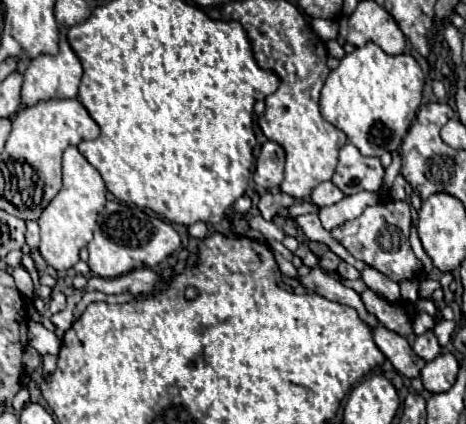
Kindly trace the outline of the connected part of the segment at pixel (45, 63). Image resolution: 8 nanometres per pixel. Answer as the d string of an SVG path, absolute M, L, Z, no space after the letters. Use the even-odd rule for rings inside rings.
M62 38L60 40L60 52L56 56L46 56L46 54L38 56L26 68L22 90L20 90L22 104L24 106L36 106L38 102L44 102L44 100L76 98L78 86L80 86L80 78L82 78L82 64L78 60L78 56L74 54L74 50L70 48L68 40Z

